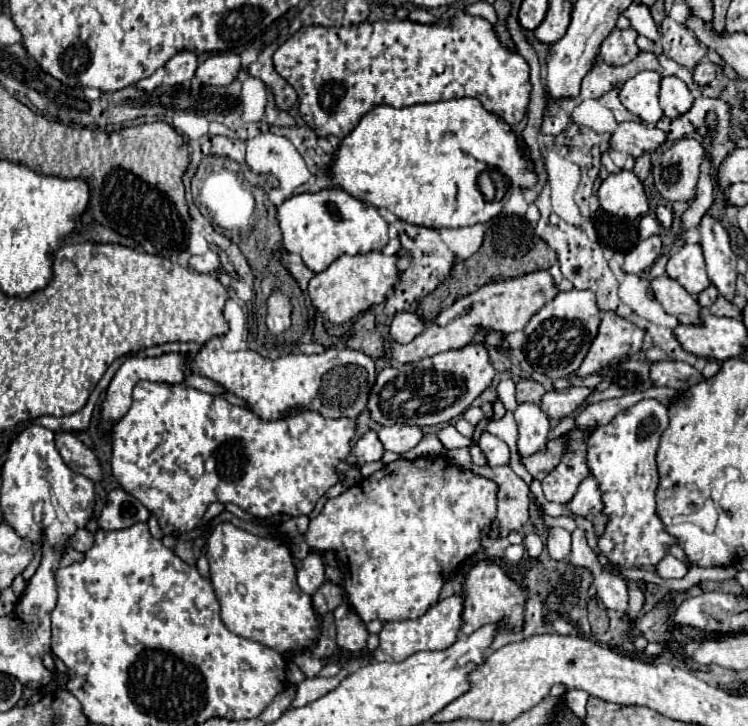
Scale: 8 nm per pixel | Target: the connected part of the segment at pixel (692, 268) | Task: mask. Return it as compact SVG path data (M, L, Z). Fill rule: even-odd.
M684 243L678 251L674 251L668 259L666 273L676 279L690 295L698 295L700 291L710 287L700 245Z

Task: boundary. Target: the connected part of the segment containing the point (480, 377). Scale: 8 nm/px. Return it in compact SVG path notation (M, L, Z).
M466 345L464 349L438 353L436 357L428 357L424 361L410 363L410 365L400 365L400 367L388 365L376 377L376 383L368 395L366 411L368 411L370 419L382 427L386 427L386 425L434 427L434 425L446 423L446 421L462 415L472 405L472 401L490 385L490 381L494 379L494 373L496 371L488 361L488 353L486 353L484 345Z

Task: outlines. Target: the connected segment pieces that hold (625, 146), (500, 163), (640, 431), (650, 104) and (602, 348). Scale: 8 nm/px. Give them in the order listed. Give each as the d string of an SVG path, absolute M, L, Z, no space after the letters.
M624 121L616 127L610 137L610 151L630 153L632 157L640 157L644 151L654 151L666 141L664 131L656 127L646 127L638 121Z
M470 97L402 109L390 105L374 107L340 141L334 159L328 165L328 175L334 189L340 187L354 199L374 207L386 207L398 219L428 229L488 223L502 211L512 187L536 185L536 173L530 169L530 163L524 161L522 143L510 127L500 121L500 117L488 113L480 101Z
M644 399L620 411L610 425L602 425L588 439L588 467L600 481L606 509L610 517L604 535L598 539L600 551L620 567L656 565L666 549L674 543L664 531L662 521L656 517L654 491L658 487L656 449L660 435L668 427L668 407L656 399Z
M642 71L628 79L620 89L620 101L624 107L650 125L656 125L664 115L658 103L660 81L662 75L658 71Z
M612 311L602 313L600 331L588 351L588 357L580 365L578 375L586 377L628 359L632 353L636 355L642 347L642 337L644 331L634 323L618 317Z

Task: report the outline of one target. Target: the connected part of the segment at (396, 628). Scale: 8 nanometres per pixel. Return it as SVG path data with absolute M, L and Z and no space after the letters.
M452 595L448 599L442 599L436 603L428 613L414 621L398 621L398 623L384 623L380 631L380 649L392 657L394 661L404 661L412 653L418 651L444 651L448 649L458 635L460 629L460 613L462 613L462 603L464 599L458 595Z

